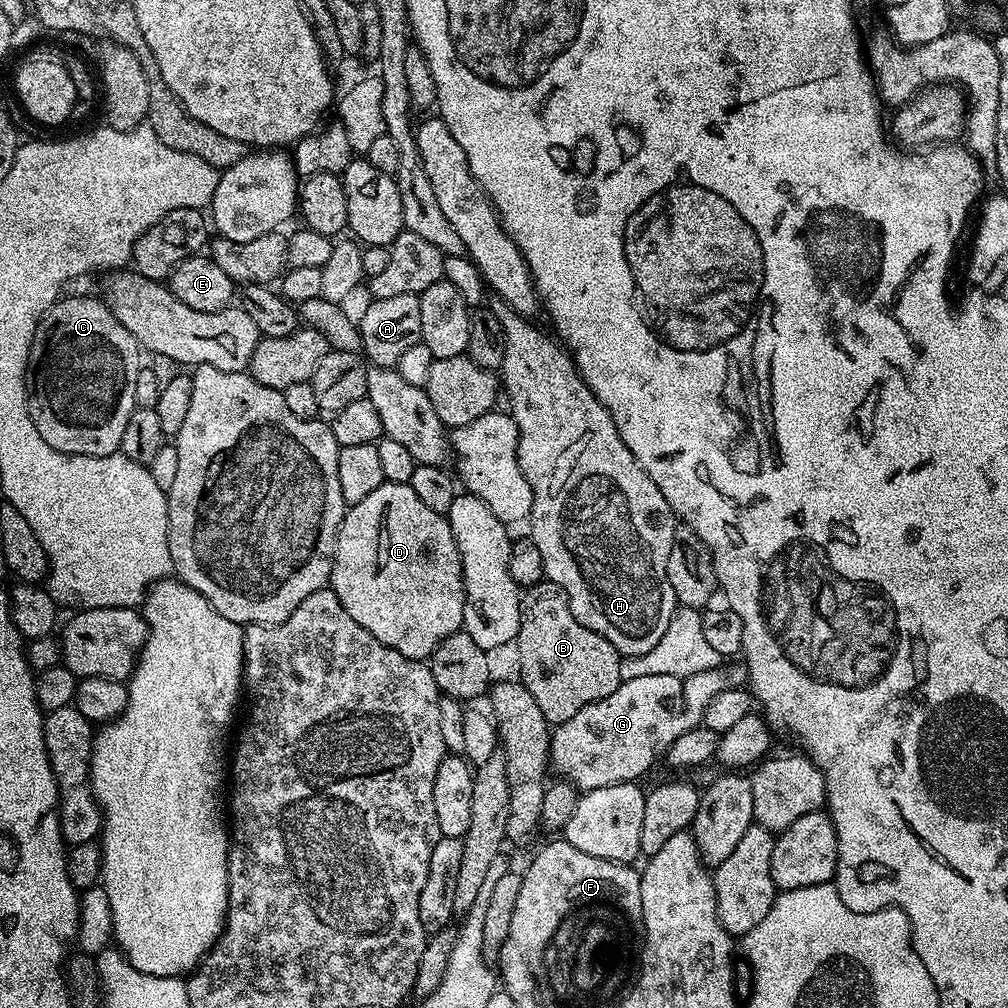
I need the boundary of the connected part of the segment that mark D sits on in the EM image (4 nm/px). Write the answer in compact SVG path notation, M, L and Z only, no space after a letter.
M385 482L345 511L332 555L330 587L362 630L411 660L427 661L444 640L464 627L464 571L448 517L424 505L409 484Z

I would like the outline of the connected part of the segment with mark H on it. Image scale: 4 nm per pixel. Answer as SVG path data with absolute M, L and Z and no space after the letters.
M496 302L491 305L491 309L498 318L498 322L502 322L506 354L502 354L502 366L498 369L498 376L502 381L503 395L505 397L508 395L508 400L512 403L510 414L518 426L520 435L518 438L518 466L522 470L526 482L530 482L530 490L534 494L530 517L530 525L532 524L530 538L542 554L545 577L564 589L574 618L578 618L578 622L582 622L582 626L594 630L594 634L602 634L602 638L606 638L606 642L610 642L610 646L617 648L621 657L646 654L650 650L654 650L654 646L658 646L662 634L666 634L666 626L670 626L670 618L676 613L678 607L674 586L670 586L670 578L666 574L666 562L670 558L670 546L674 546L678 518L672 513L672 507L666 502L662 490L658 490L658 486L654 486L650 474L640 465L638 458L634 458L634 454L630 454L626 442L622 442L622 438L614 426L614 418L610 418L606 406L602 406L602 402L590 390L590 386L586 386L586 382L580 377L580 371L576 369L576 361L572 359L571 355L551 335L548 337L538 325L532 324L536 322L527 316L518 314L509 304Z

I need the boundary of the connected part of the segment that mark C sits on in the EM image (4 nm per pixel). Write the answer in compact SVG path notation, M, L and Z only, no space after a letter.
M67 296L40 319L32 339L28 355L30 418L54 450L109 456L120 451L126 422L136 409L134 382L142 367L142 349L103 299Z

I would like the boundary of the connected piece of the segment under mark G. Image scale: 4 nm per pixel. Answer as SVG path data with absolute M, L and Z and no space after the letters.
M724 662L718 668L711 668L693 676L681 677L674 674L646 674L642 678L625 680L620 683L614 694L606 694L598 702L590 702L590 706L582 706L574 718L555 725L551 729L548 742L547 763L557 773L557 777L566 778L568 783L575 784L577 789L589 792L602 786L636 782L652 768L656 759L663 757L674 738L686 734L686 730L701 727L706 714L706 706L710 706L710 698L722 690L743 688L748 682L748 667L742 662Z

